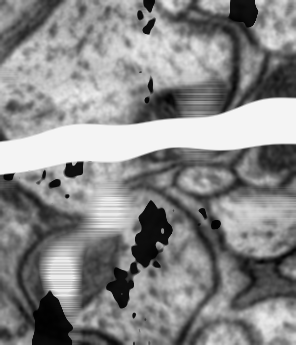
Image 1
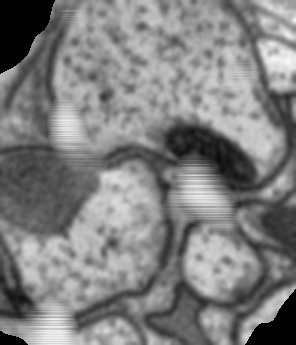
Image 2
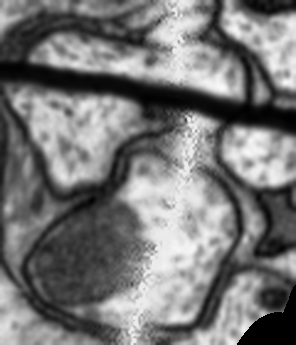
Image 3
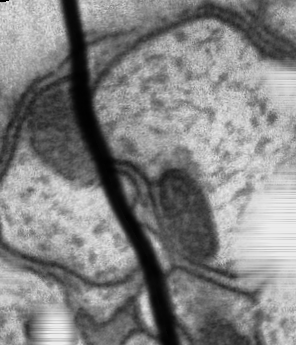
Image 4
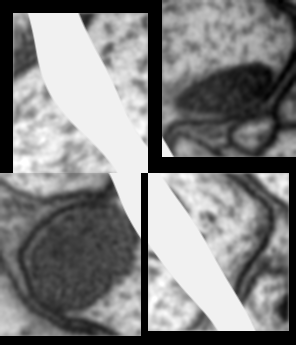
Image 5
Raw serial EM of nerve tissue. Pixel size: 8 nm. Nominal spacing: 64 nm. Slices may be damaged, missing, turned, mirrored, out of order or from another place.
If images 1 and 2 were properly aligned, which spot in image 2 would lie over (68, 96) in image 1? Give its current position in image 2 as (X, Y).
(120, 74)

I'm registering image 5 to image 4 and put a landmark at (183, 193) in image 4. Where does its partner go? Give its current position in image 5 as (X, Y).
(200, 90)

